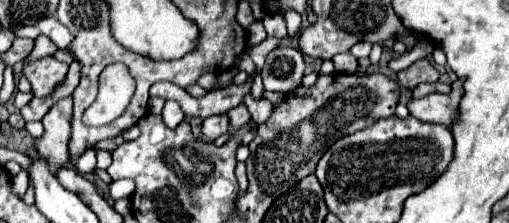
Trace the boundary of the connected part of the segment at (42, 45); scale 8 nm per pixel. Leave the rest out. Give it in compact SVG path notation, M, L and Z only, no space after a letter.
M43 36L43 38L37 38L33 52L23 60L23 64L37 62L37 60L41 60L41 58L45 58L45 56L55 54L55 52L57 52L57 48L55 48L55 44L53 44L49 38L45 38L45 36Z

